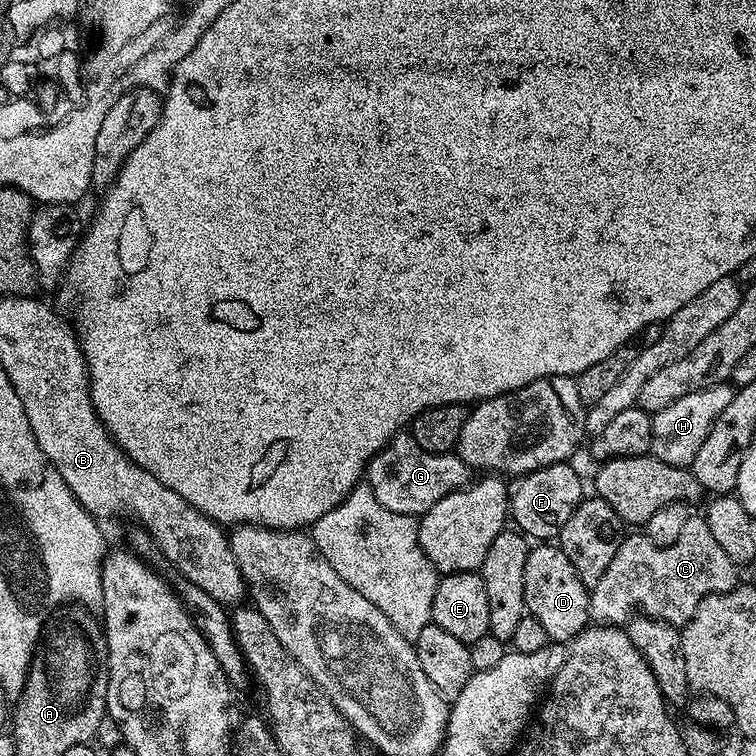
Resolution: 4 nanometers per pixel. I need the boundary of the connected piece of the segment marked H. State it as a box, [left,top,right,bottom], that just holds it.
[651,382,733,468]

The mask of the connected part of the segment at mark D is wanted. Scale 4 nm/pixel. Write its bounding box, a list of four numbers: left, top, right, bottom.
[522,542,590,642]

